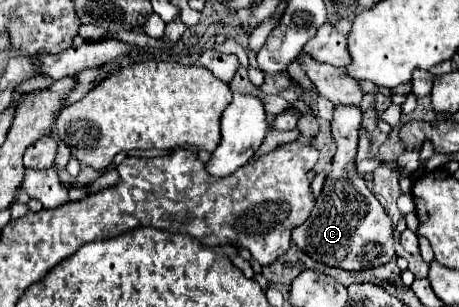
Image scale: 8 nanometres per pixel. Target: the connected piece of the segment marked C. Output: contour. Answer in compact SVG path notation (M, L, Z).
M360 107L334 109L332 135L336 139L338 149L334 155L332 171L324 183L320 197L316 199L312 215L298 229L292 231L292 243L300 247L306 255L310 255L314 261L346 271L362 271L366 267L378 267L388 263L396 255L392 221L354 167L360 121L362 121Z

